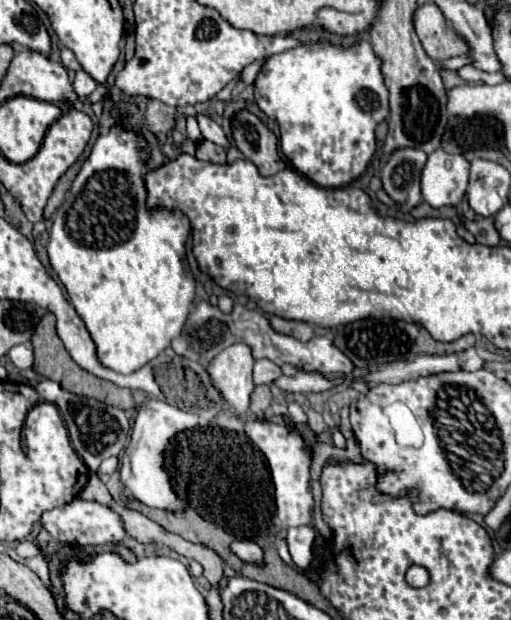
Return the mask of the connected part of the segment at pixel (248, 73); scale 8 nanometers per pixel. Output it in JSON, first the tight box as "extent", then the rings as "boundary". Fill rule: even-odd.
{"extent":[241,59,265,85],"boundary":[[[261,59],[261,61],[253,61],[253,63],[249,63],[249,65],[243,69],[243,73],[241,73],[241,79],[243,79],[245,83],[249,83],[249,85],[251,85],[251,83],[257,79],[257,73],[261,71],[263,63],[265,63],[263,59]]]}

